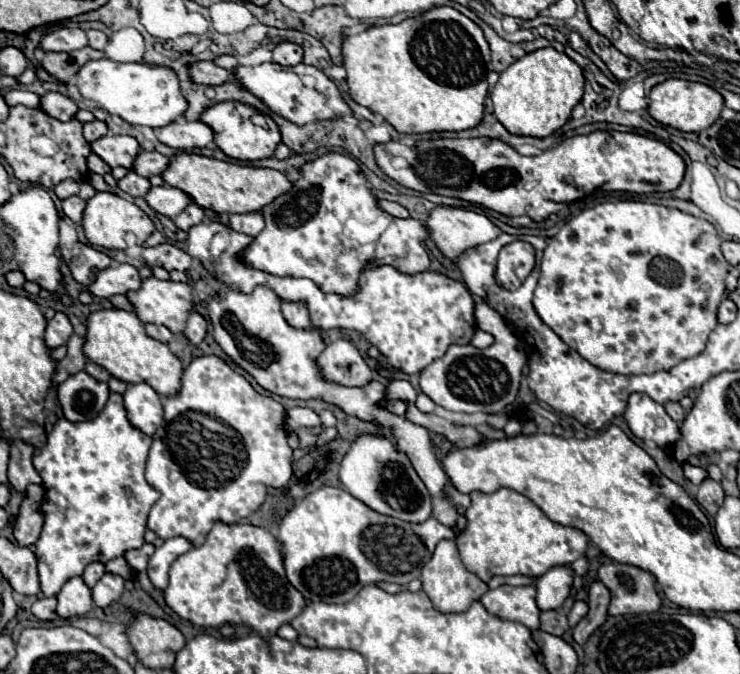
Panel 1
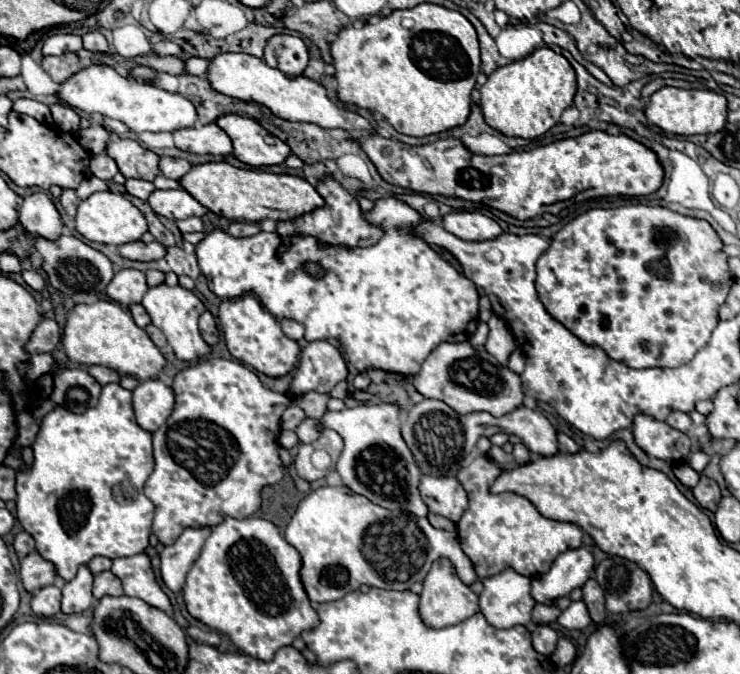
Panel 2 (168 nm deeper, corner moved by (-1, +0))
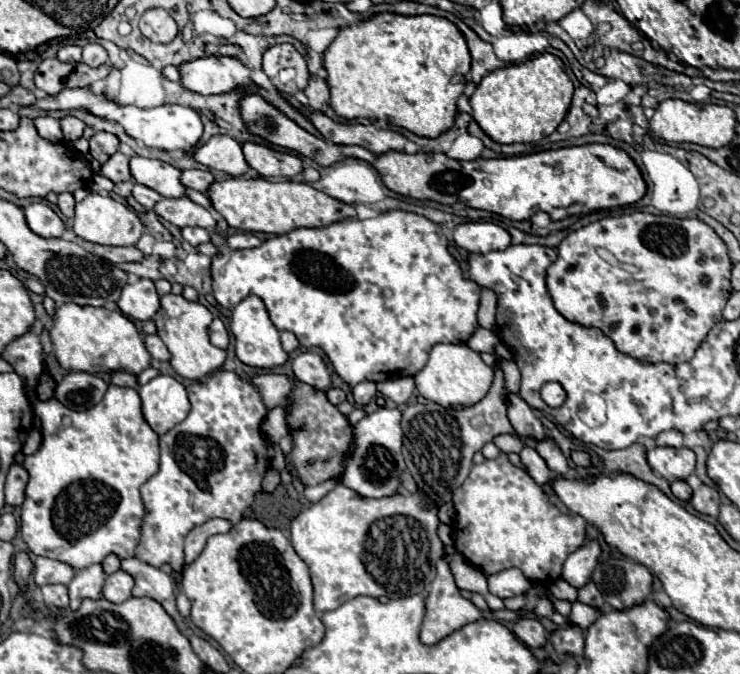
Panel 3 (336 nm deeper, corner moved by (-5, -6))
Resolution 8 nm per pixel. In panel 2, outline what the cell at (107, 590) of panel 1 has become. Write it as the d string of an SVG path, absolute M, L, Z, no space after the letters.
M111 571L99 573L93 583L93 597L101 599L105 595L123 595L123 585Z

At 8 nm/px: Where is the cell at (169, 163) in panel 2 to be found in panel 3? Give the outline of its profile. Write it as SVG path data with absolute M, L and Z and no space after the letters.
M187 169L181 175L181 181L185 187L197 189L201 193L207 193L211 183L215 183L215 175L211 171L199 171L199 169Z

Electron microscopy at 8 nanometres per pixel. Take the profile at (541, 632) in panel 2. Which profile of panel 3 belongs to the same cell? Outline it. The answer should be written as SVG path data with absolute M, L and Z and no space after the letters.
M531 617L517 619L513 633L519 641L523 641L527 647L533 647L533 649L543 647L547 643L547 635L549 635L545 631L545 627L537 619L531 619Z

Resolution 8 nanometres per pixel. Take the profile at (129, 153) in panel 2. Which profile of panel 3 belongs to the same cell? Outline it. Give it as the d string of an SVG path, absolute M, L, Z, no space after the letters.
M133 155L131 159L131 175L137 183L155 189L159 195L167 199L179 199L185 197L185 187L179 179L181 171L157 161L157 159L145 159L139 155Z

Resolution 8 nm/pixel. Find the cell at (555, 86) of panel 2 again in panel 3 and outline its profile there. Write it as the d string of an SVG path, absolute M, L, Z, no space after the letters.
M541 53L537 57L531 57L517 65L507 65L501 69L491 71L481 79L475 93L469 97L469 105L473 109L473 119L483 129L485 135L489 135L497 143L537 143L543 137L551 135L557 125L565 119L569 105L573 97L573 83L565 73L565 65L559 57L551 53Z

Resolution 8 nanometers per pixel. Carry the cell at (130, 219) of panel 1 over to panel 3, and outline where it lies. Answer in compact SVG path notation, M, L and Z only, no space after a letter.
M89 193L81 203L75 205L73 217L73 231L83 237L85 241L99 243L99 245L135 245L143 235L145 227L137 213L111 197L103 197L99 193Z

